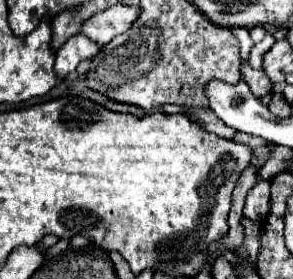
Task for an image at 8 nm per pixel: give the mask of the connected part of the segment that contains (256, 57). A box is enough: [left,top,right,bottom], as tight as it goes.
[248,33,276,69]

